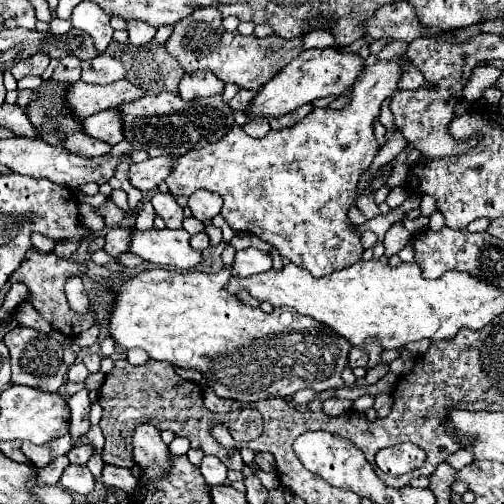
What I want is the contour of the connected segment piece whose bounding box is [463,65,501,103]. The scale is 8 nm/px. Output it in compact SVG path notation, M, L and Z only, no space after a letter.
M479 65L479 67L475 67L473 73L471 73L471 77L469 77L469 81L467 81L467 85L465 85L465 89L463 89L465 101L469 101L469 103L477 101L481 97L483 89L495 85L495 81L499 79L499 75L501 75L501 71L497 67L491 67L491 65Z

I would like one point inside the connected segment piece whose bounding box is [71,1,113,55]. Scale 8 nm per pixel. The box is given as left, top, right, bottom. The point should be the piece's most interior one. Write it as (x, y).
(88, 16)

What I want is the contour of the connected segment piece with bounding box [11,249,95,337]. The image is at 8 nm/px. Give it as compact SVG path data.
M31 249L31 251L27 253L25 261L21 263L21 267L13 273L11 283L17 283L17 281L25 283L25 285L29 287L29 291L31 291L31 303L33 303L33 307L35 307L57 331L61 331L61 333L67 335L67 337L77 337L81 331L85 331L85 329L89 329L89 327L95 325L95 311L93 311L93 307L89 307L85 315L79 315L79 313L71 311L63 287L65 287L65 283L67 283L69 277L81 277L81 275L85 275L85 273L87 273L87 267L85 267L85 265L79 265L79 263L77 263L75 259L71 259L71 257L69 257L69 259L61 259L61 257L57 257L55 253L47 253L47 255L45 255L45 253L37 253L35 249Z

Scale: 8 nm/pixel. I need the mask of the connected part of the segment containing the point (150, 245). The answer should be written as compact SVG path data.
M131 229L131 253L143 257L145 261L169 267L177 271L189 271L201 263L201 251L189 245L189 233L185 229Z

